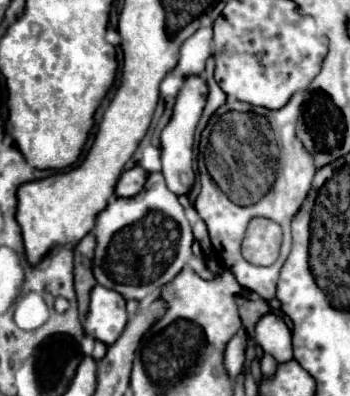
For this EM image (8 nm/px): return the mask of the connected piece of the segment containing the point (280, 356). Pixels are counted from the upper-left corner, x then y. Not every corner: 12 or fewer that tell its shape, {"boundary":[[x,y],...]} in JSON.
{"boundary":[[263,315],[255,337],[277,363],[293,359],[291,331],[279,315]]}

